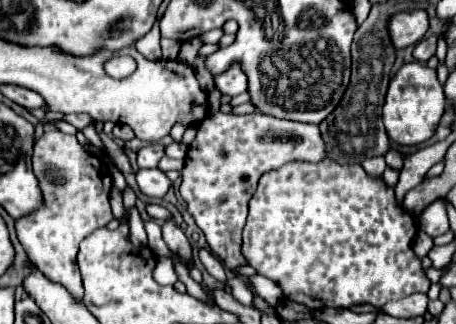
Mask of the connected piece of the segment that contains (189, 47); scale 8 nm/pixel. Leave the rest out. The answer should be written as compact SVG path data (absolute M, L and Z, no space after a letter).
M198 37L182 42L182 46L177 57L178 61L192 66L193 61L198 55L199 49L203 44L204 43Z

